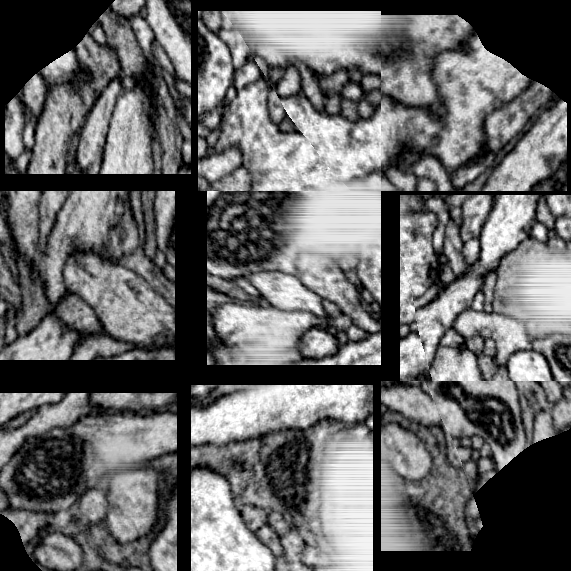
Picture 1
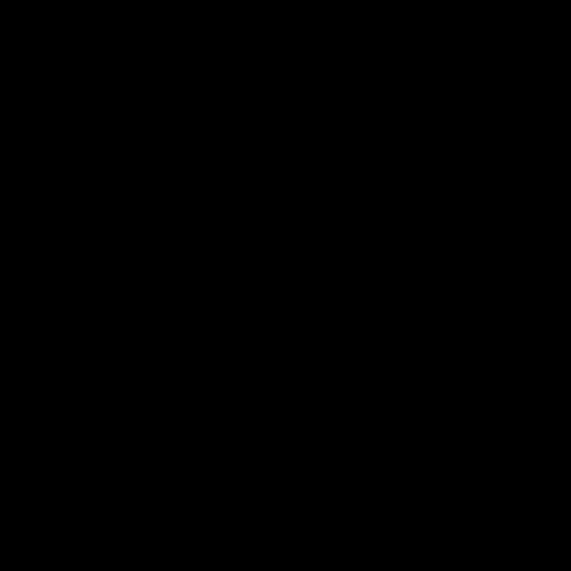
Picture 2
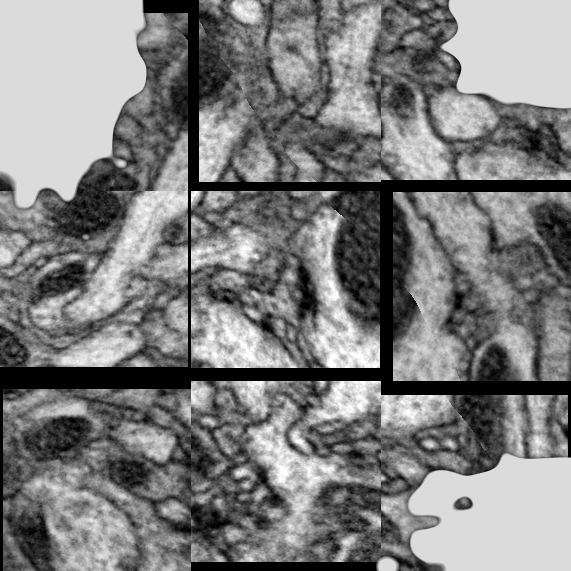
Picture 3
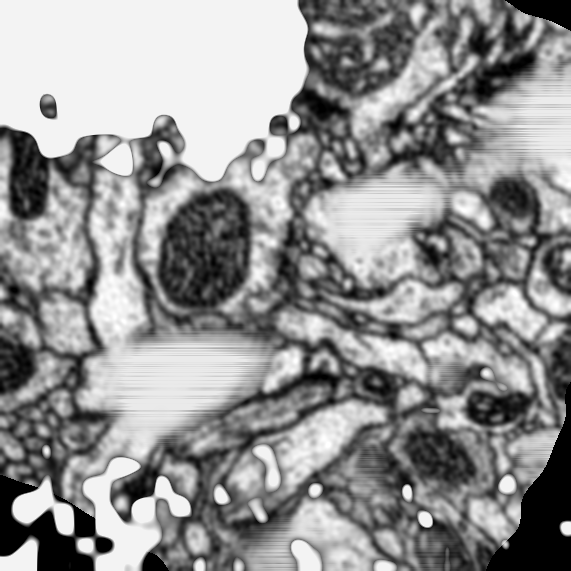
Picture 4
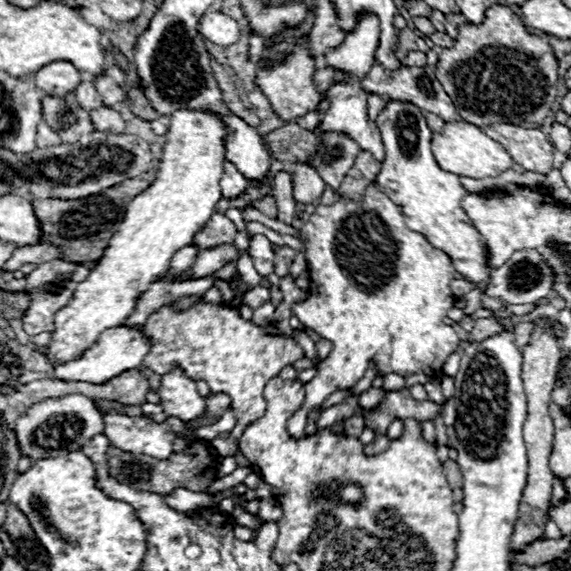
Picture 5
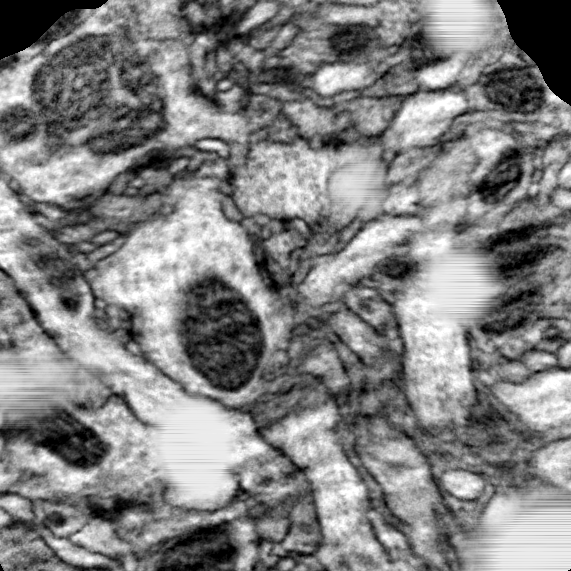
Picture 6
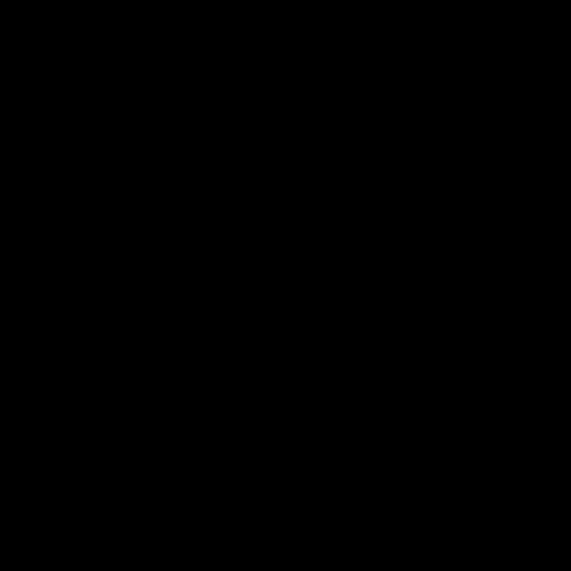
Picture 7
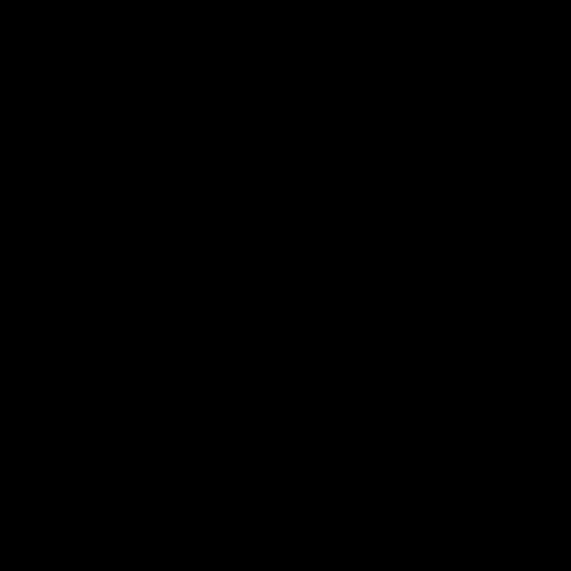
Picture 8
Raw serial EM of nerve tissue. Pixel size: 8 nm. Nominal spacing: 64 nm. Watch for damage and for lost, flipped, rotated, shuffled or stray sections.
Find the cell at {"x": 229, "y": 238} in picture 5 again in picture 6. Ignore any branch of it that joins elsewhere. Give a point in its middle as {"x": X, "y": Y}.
{"x": 389, "y": 275}

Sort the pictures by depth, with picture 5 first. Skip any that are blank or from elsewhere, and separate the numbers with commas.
5, 3, 6, 4, 1

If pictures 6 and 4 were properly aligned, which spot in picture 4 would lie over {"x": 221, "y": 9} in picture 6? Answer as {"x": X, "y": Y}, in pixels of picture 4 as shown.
{"x": 486, "y": 83}

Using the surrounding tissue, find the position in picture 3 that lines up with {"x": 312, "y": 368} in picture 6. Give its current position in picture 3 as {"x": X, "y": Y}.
{"x": 310, "y": 161}

